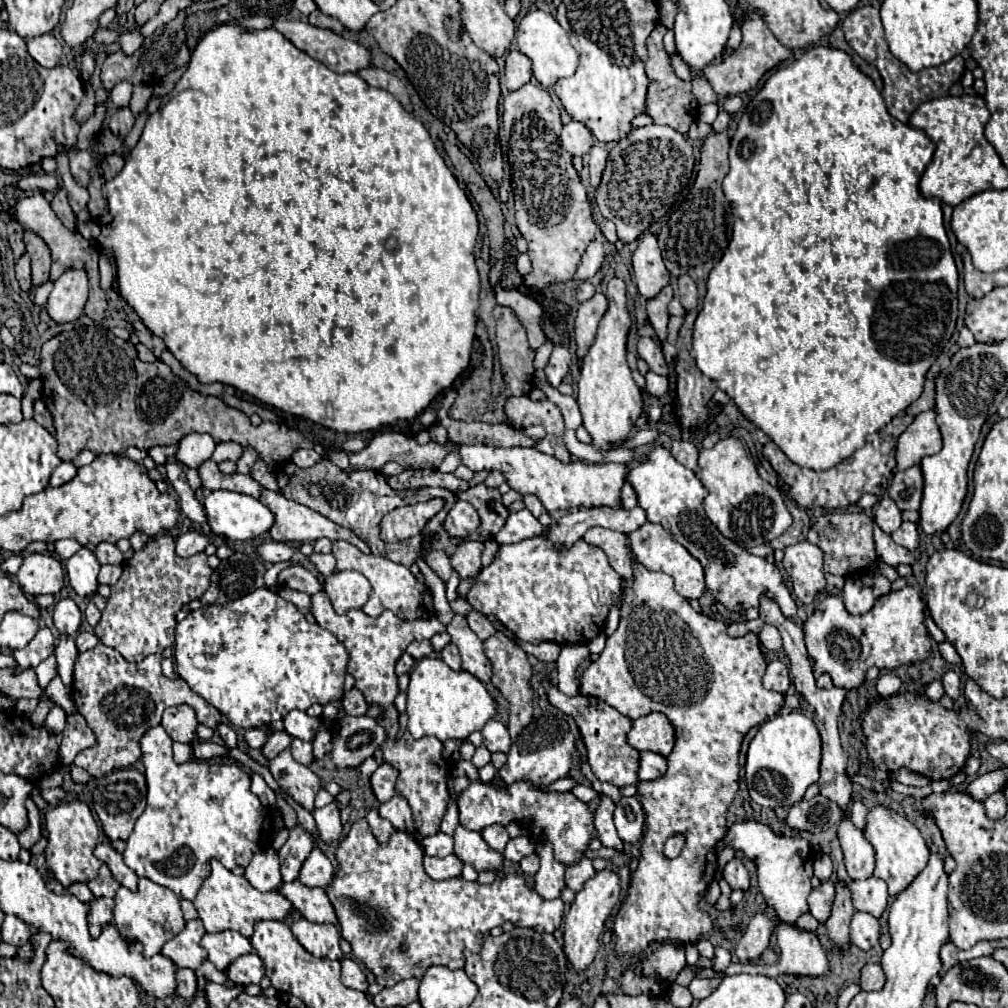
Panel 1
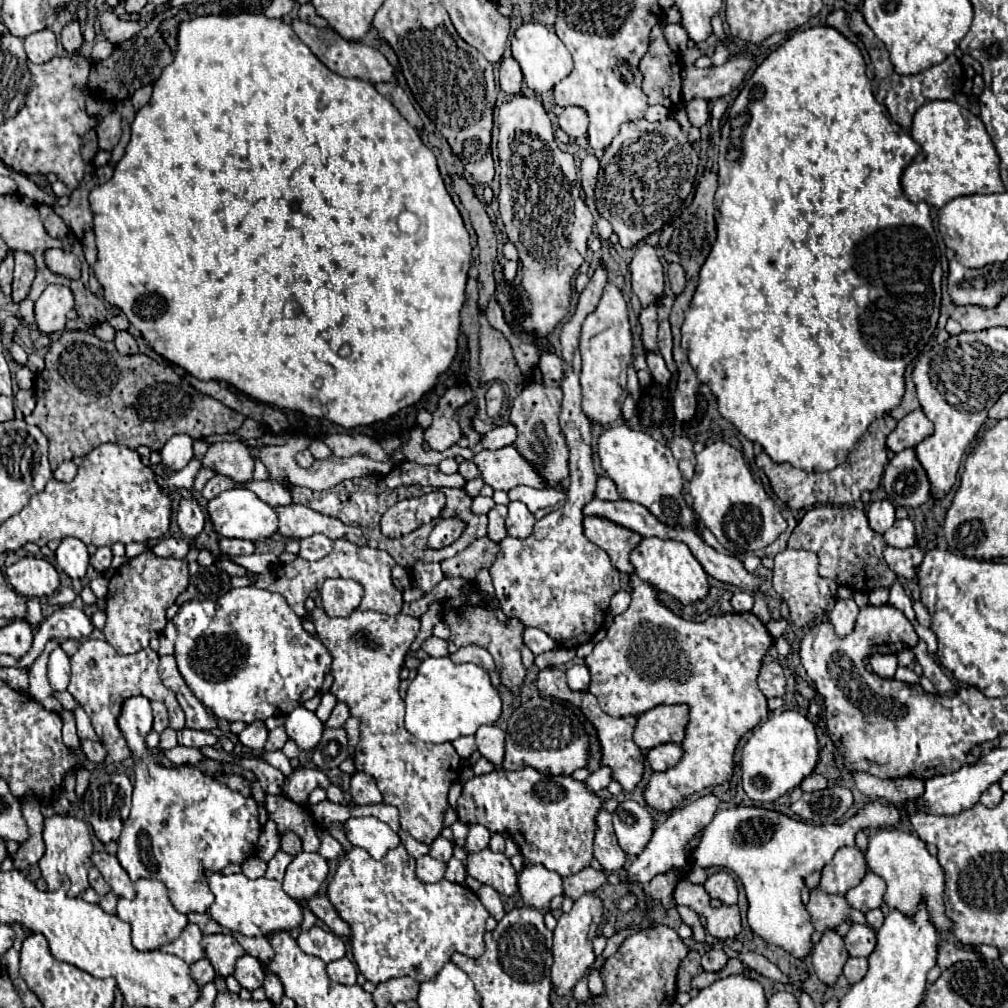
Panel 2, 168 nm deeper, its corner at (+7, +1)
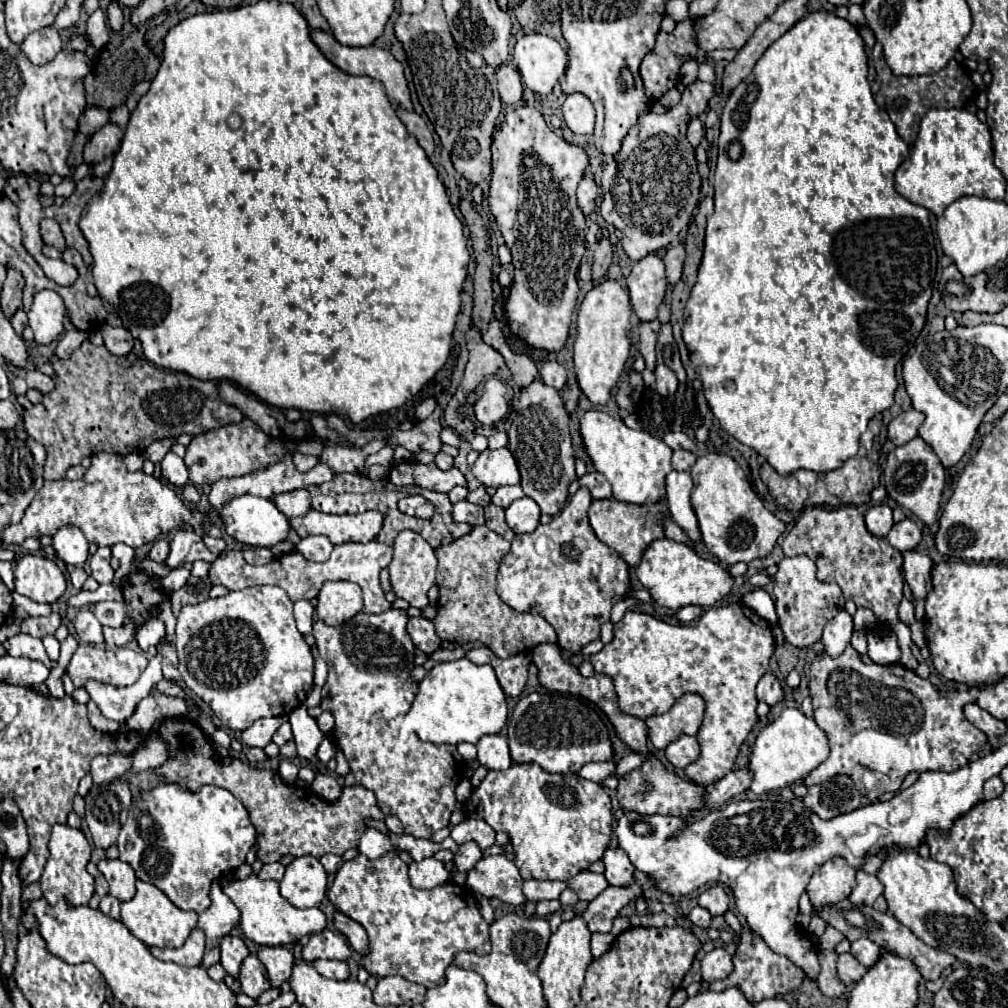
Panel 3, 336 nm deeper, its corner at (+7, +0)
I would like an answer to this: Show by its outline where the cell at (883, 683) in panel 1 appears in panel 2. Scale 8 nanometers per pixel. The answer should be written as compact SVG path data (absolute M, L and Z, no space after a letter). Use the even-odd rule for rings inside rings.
M873 654L869 658L869 664L881 678L893 678L897 670L897 654Z

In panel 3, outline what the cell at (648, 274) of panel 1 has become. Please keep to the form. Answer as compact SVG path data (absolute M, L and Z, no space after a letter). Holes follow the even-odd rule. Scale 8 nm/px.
M649 253L641 261L637 261L637 265L631 269L631 275L627 277L627 287L637 317L641 321L653 321L667 289L665 265L661 257Z

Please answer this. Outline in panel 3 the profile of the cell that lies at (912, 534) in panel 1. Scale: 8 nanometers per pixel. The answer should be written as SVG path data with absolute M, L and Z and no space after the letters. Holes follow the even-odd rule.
M905 519L901 523L895 523L893 529L887 535L889 543L897 549L897 551L911 551L917 547L917 543L921 541L921 529L915 525L915 521Z

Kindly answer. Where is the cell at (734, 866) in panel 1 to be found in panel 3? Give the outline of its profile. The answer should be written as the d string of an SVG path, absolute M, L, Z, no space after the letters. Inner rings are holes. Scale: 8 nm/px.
M713 885L699 895L699 905L705 907L713 917L723 915L729 909L729 897L723 885Z

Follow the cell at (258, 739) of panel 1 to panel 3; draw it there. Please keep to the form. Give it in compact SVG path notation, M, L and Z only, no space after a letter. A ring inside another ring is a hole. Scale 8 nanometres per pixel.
M269 717L269 719L257 719L251 727L247 727L243 733L241 733L241 739L243 743L247 743L249 747L265 747L267 743L271 743L271 737L273 733L279 729L279 725L283 723L283 719L275 719L275 717Z

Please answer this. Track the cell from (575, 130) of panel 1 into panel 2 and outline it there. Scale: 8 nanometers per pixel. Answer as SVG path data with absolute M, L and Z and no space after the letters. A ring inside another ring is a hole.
M567 106L559 116L559 126L571 136L579 138L587 134L587 112L581 106Z

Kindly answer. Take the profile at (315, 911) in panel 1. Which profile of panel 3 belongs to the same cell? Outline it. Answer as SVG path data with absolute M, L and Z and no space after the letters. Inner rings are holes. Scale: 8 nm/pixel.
M335 911L335 913L333 913L333 925L335 925L335 929L337 929L339 933L343 933L343 935L347 937L347 941L351 943L351 947L353 947L357 953L361 953L361 955L367 953L367 933L365 933L365 929L363 929L359 923L355 923L355 921L349 919L347 915Z

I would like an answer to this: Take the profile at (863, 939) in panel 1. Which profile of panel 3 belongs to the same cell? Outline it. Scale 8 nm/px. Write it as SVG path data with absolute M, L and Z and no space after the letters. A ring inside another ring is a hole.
M859 937L851 943L851 955L855 955L865 967L875 965L875 959L879 959L879 951L881 947L873 943L869 937Z

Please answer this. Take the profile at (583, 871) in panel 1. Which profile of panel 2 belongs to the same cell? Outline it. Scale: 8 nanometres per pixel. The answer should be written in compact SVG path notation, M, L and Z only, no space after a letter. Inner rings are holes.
M589 866L589 868L583 868L581 872L565 878L563 880L563 890L565 890L565 896L569 896L571 900L577 900L583 894L591 894L591 892L599 890L605 882L607 882L607 874L597 872Z

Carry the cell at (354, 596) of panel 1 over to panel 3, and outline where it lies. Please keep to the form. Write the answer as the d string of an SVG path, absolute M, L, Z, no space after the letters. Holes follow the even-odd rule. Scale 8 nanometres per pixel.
M327 581L317 595L317 617L327 625L341 625L361 609L361 587L351 581Z

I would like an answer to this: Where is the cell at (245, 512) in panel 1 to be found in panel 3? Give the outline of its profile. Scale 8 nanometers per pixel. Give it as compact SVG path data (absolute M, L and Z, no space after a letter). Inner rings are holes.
M239 495L233 497L223 505L219 511L219 517L223 521L223 529L227 535L237 539L239 543L251 545L251 547L273 547L279 541L283 541L289 533L289 521L287 517L275 507L271 499L255 497L255 495Z

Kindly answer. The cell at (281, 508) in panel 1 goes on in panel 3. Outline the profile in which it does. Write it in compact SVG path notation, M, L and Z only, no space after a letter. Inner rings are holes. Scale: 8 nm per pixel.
M311 509L301 517L291 517L289 525L299 537L325 535L333 545L347 541L369 543L381 531L383 515L379 511L367 511L361 515L325 515Z

